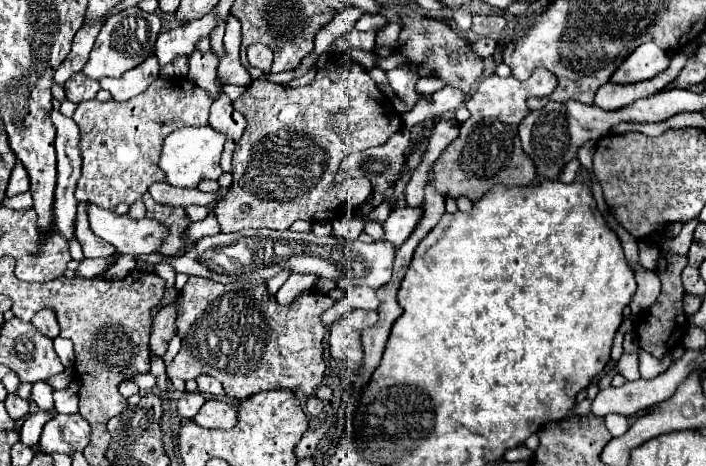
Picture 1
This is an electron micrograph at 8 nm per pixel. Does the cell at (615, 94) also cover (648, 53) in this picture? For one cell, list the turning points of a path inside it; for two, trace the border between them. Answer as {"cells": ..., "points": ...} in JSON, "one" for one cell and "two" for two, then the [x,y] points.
{"cells":"two","points":[[611,80],[614,83],[630,84],[653,79],[656,75],[662,74],[668,69],[671,59]]}

